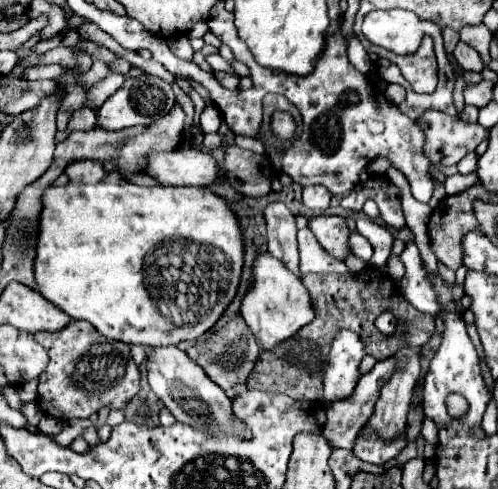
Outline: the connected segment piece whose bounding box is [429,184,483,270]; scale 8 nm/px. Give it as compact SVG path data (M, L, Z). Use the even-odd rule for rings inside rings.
M475 184L471 188L467 188L461 194L455 196L447 196L439 202L439 206L433 210L431 220L429 220L429 238L433 242L433 252L437 256L439 262L443 262L445 266L449 266L451 270L457 270L459 266L463 266L463 250L461 250L461 242L465 238L465 234L469 232L481 232L481 226L473 214L473 202L481 198L481 184Z

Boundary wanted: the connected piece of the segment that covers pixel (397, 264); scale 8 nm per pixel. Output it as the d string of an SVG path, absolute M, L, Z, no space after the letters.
M391 256L387 264L389 264L389 276L391 276L395 282L401 280L403 274L405 274L405 266L403 266L401 258L399 258L399 256Z

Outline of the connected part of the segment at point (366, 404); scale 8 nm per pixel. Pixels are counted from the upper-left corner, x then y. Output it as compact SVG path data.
M387 358L387 360L377 362L377 366L371 372L367 372L367 374L361 376L359 386L357 386L357 390L355 390L355 394L351 398L327 404L327 424L325 424L323 436L325 436L325 440L329 442L331 448L347 448L347 450L353 448L359 430L365 426L365 422L373 414L373 408L375 408L375 402L379 398L381 386L387 382L387 378L391 376L393 368L395 368L395 358Z

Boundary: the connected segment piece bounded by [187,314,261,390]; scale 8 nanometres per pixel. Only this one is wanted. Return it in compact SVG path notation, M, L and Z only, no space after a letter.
M239 314L225 328L221 328L217 334L213 334L209 340L199 342L187 350L187 356L193 362L197 362L207 372L207 376L223 390L229 390L235 384L245 384L259 354L261 354L261 348L259 348L257 340L253 338L251 330L247 328L245 320Z

